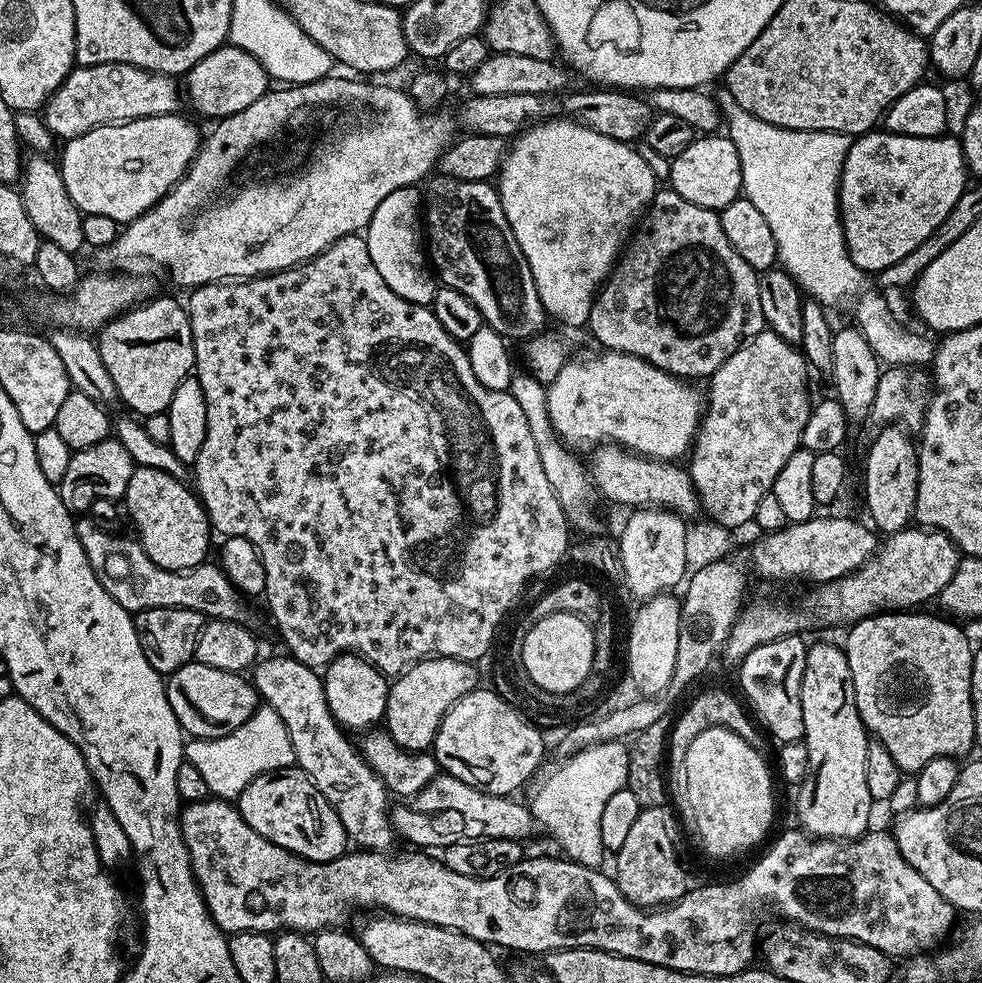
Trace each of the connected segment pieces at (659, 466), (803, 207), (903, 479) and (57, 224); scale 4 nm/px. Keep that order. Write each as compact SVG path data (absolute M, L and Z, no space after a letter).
M611 442L599 445L593 452L596 453L592 456L592 466L590 462L590 480L595 491L597 488L606 499L616 504L629 504L632 510L655 506L685 518L691 518L695 512L701 511L687 467L642 456L639 452L627 451Z
M733 107L732 113L727 113L726 126L728 122L728 128L726 128L726 135L734 142L734 146L738 150L738 158L742 162L742 182L744 183L742 192L743 195L750 201L754 202L754 206L758 206L758 210L766 217L766 222L770 226L770 231L774 234L774 242L776 243L776 255L778 257L779 267L783 268L785 272L788 272L800 289L801 293L808 295L809 297L817 298L824 306L830 306L830 304L836 304L842 300L848 298L856 298L860 295L860 304L854 308L854 314L856 316L855 323L858 325L863 337L870 343L870 348L874 350L874 354L881 360L881 363L888 365L889 367L914 367L916 365L931 365L936 353L937 343L934 340L930 340L916 332L912 332L904 328L895 318L889 302L882 296L884 295L879 289L874 288L871 290L872 284L870 281L869 273L864 272L858 265L852 261L850 254L848 253L848 247L844 241L844 228L840 225L840 197L838 195L838 183L840 181L840 171L844 165L844 159L846 154L850 150L852 140L845 136L843 132L799 132L798 130L786 130L785 128L779 128L774 126L770 122L762 122L758 118L754 118L746 110Z
M881 427L864 460L864 504L868 507L867 519L884 534L900 532L909 527L916 510L920 457L913 437L911 440L900 428L903 427Z
M34 154L30 158L23 165L20 179L20 193L23 205L26 207L26 214L29 215L30 222L34 224L34 228L43 239L50 239L62 250L75 255L85 245L82 238L84 215L70 198L69 191L66 190L65 182L62 180L59 165L44 154Z

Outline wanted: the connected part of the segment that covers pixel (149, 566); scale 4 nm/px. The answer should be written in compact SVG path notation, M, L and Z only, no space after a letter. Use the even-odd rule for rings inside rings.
M88 518L76 520L78 542L82 542L82 550L86 550L86 558L90 562L98 582L102 582L106 594L110 594L110 598L114 598L114 602L118 602L118 606L122 606L126 611L135 614L142 610L154 610L155 608L185 608L199 612L208 620L244 622L249 619L247 617L248 608L244 605L246 603L245 597L232 585L230 578L226 578L226 574L220 568L219 563L205 562L181 572L166 570L162 566L150 562L150 558L144 547L140 545L139 539L132 537L131 540L130 537L123 536L120 532L111 532L106 525L99 524L96 520L84 519Z

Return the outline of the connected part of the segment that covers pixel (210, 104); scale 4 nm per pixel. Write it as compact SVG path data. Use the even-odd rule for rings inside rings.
M225 46L215 48L206 58L202 58L186 73L186 100L192 103L196 112L204 116L223 118L246 110L246 106L258 102L270 88L268 71L246 50Z

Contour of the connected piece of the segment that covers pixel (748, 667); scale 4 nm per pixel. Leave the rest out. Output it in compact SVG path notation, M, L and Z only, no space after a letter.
M794 635L783 636L774 642L766 642L750 650L750 654L746 654L746 658L738 664L740 688L745 696L743 699L750 705L759 727L769 737L772 735L780 744L795 744L804 739L800 683L802 670L806 666L809 645L803 644L800 640L803 639L799 635Z

